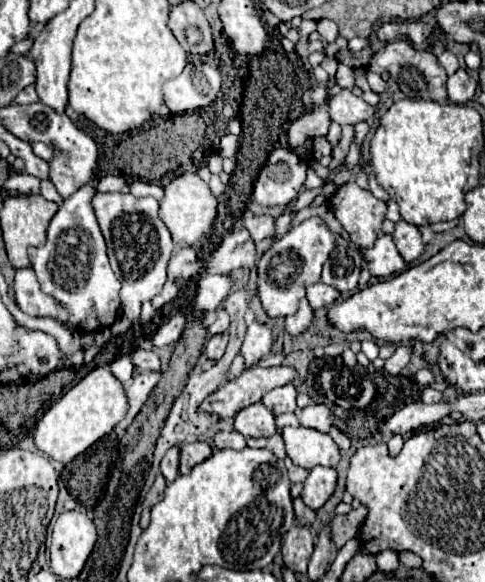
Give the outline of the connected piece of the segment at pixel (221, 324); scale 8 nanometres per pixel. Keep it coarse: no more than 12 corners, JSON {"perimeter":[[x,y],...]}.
{"perimeter":[[227,310],[215,312],[209,336],[221,334],[229,328]]}

